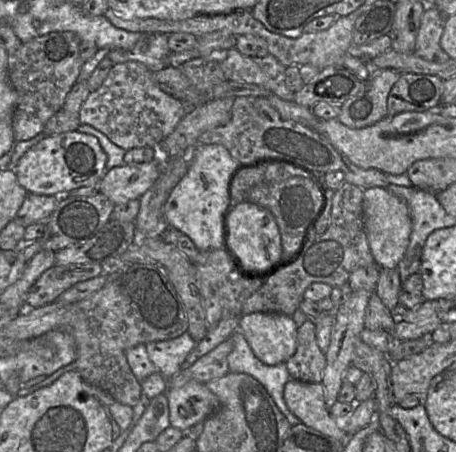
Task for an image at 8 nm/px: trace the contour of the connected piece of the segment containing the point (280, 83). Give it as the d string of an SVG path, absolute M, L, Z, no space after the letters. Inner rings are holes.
M234 47L220 65L226 80L260 85L283 100L294 101L295 92L286 84L286 67L270 53L265 57L245 56Z

